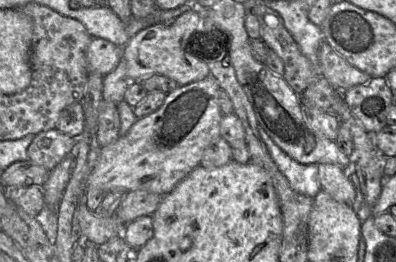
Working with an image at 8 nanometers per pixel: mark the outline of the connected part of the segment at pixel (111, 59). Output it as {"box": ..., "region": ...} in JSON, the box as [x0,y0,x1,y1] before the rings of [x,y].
{"box":[86,38,122,76],"region":[[[93,38],[86,51],[88,71],[106,76],[112,72],[122,58],[122,48],[114,43]]]}

